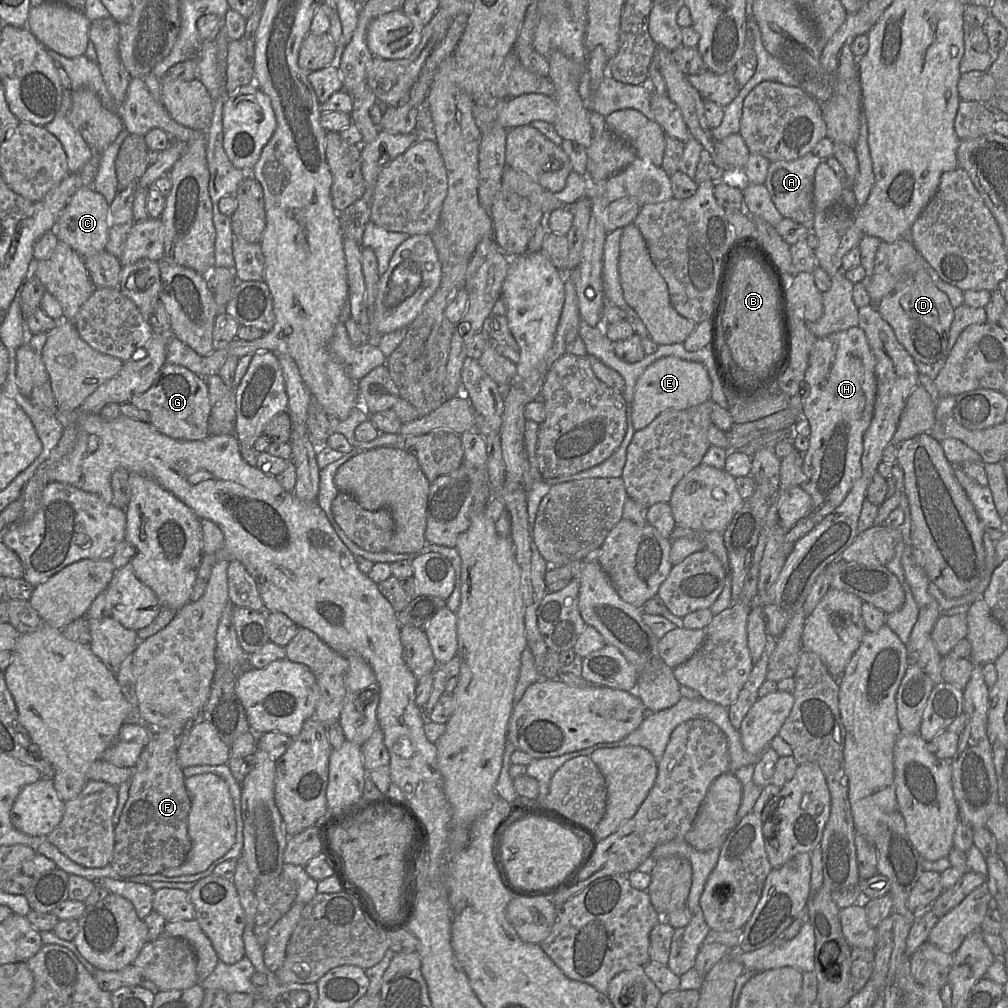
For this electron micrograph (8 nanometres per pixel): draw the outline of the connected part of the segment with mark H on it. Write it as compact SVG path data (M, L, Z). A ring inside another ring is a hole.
M856 326L818 338L809 354L805 382L806 397L802 417L809 422L810 435L809 448L803 454L804 480L800 487L811 497L812 510L809 516L820 522L841 505L862 475L863 436L873 417L877 391L875 358L864 331Z

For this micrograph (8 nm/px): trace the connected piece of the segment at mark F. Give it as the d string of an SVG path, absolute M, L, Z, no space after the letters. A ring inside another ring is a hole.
M197 721L166 728L152 728L151 738L134 767L128 800L115 826L115 844L110 865L122 877L160 874L182 865L191 849L188 834L190 796L177 763L178 748Z

